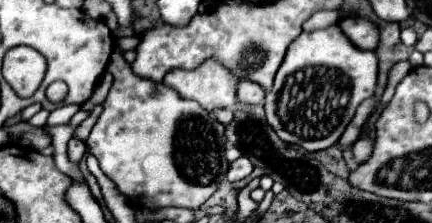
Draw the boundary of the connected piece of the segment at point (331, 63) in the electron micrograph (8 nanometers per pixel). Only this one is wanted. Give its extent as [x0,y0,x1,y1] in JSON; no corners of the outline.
[266,24,376,152]

